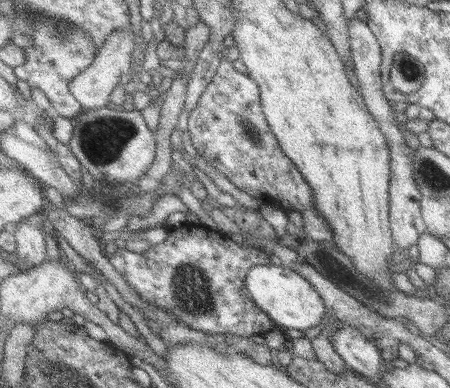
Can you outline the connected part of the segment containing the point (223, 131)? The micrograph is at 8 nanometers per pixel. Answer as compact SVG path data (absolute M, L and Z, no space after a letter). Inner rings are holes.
M224 51L220 53L216 74L203 89L194 109L189 112L186 131L197 155L201 156L213 171L221 173L237 189L255 197L259 203L273 204L285 213L303 212L314 207L309 186L302 179L299 171L293 167L293 163L281 153L275 137L264 121L257 85L249 77L233 69L231 63L224 58Z

